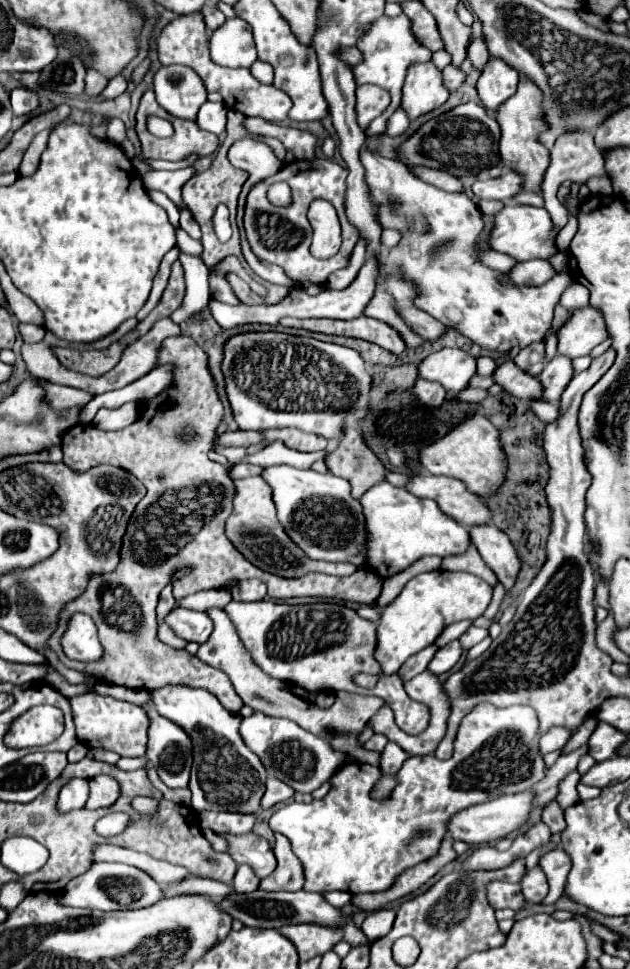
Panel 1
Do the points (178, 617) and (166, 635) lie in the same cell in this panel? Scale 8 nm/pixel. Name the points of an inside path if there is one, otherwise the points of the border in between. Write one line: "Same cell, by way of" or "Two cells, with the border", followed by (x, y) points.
Two cells, with the border (164, 621), (177, 636), (187, 640), (189, 643)

